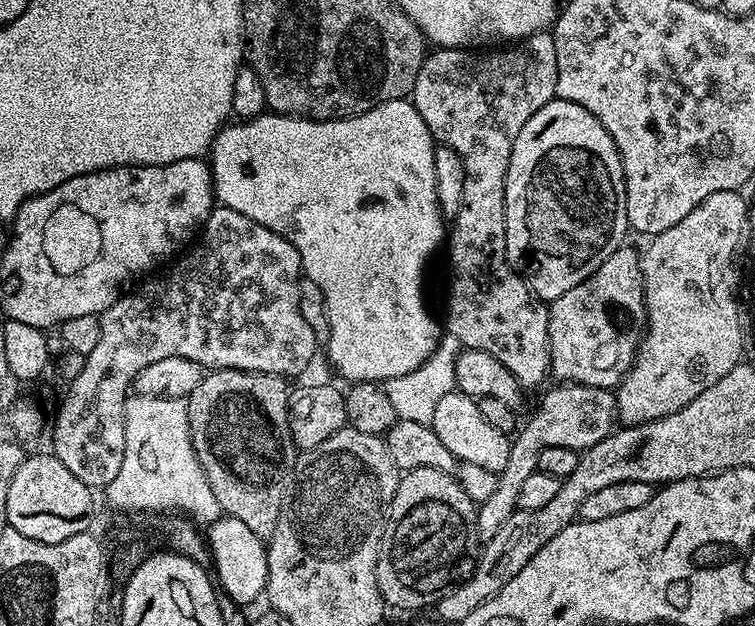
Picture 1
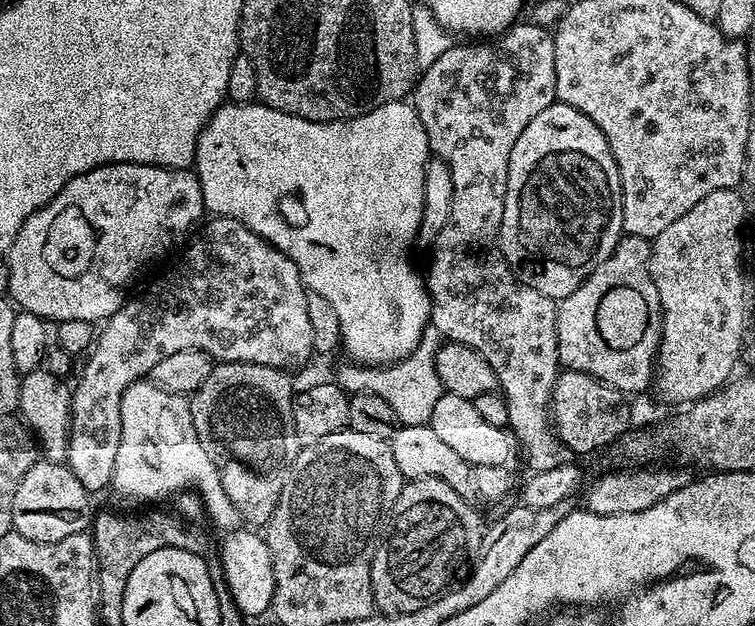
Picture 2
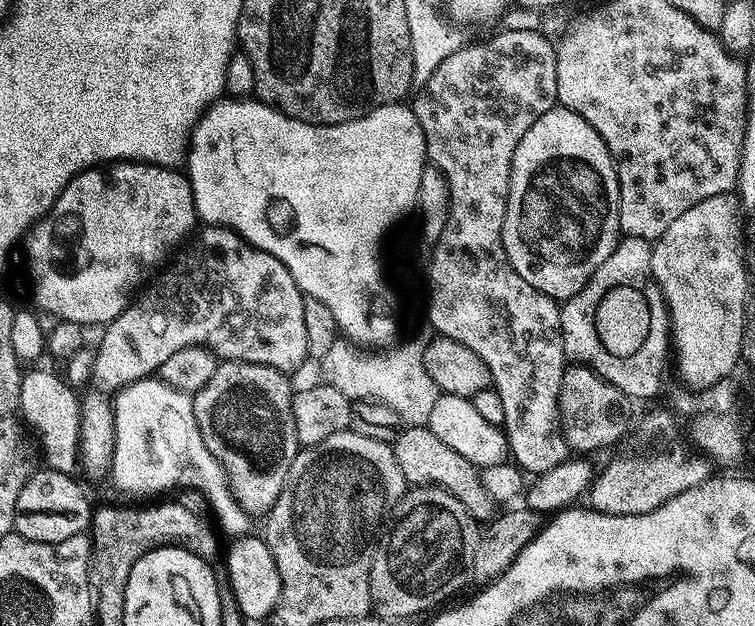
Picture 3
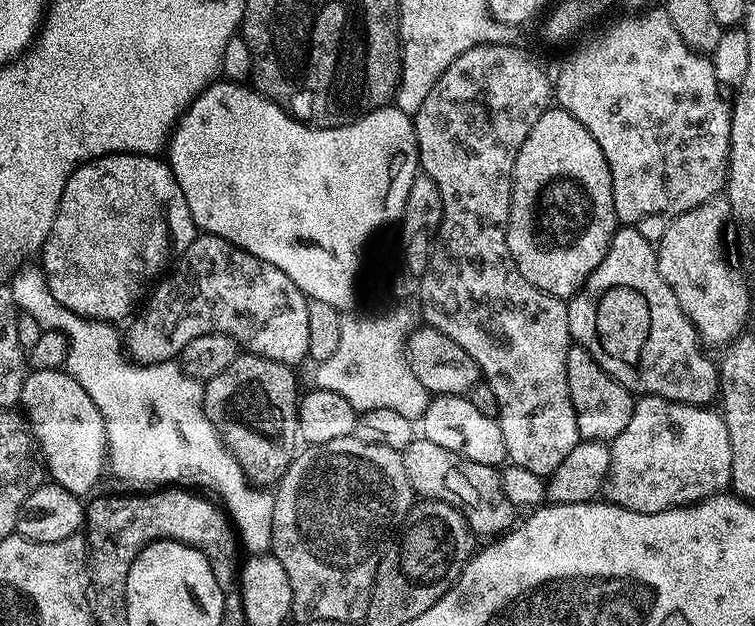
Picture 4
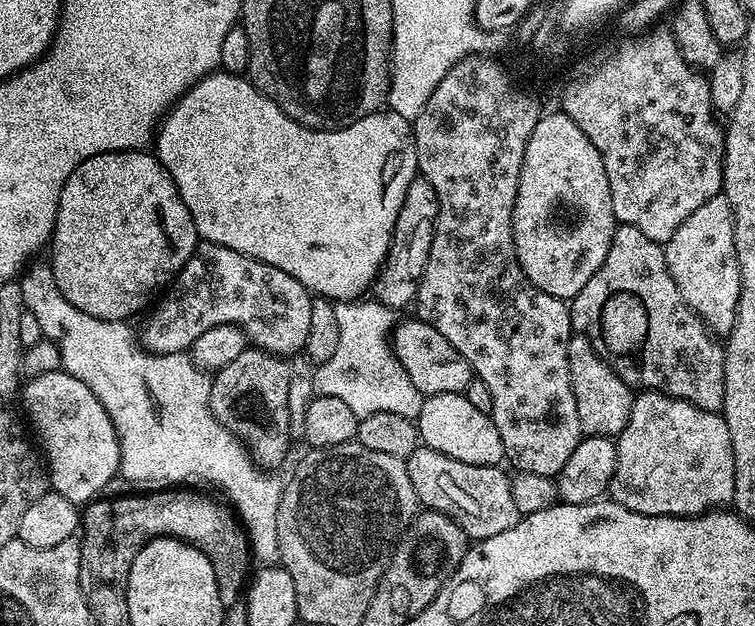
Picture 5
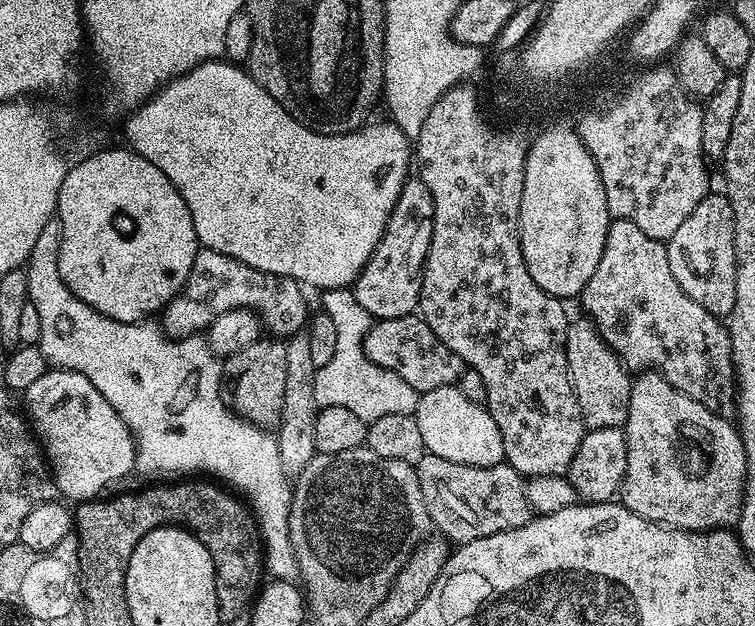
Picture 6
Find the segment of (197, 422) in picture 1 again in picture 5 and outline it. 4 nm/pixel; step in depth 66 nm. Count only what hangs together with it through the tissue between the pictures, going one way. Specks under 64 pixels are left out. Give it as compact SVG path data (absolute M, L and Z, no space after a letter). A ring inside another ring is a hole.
M249 346L230 362L230 366L221 368L212 376L210 410L214 418L247 448L249 456L264 470L276 470L287 458L288 443L292 440L289 365L287 359Z

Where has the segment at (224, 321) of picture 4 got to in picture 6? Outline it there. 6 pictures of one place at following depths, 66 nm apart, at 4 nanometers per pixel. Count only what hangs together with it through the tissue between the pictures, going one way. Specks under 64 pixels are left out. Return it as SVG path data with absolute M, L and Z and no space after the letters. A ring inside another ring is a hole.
M201 247L194 258L194 266L190 266L190 278L186 278L184 289L162 309L162 327L173 338L194 336L207 330L214 318L230 310L249 308L260 317L261 325L272 331L269 333L273 337L289 338L305 327L310 316L303 291L299 280L263 272L246 266L246 262L238 262L238 258Z

